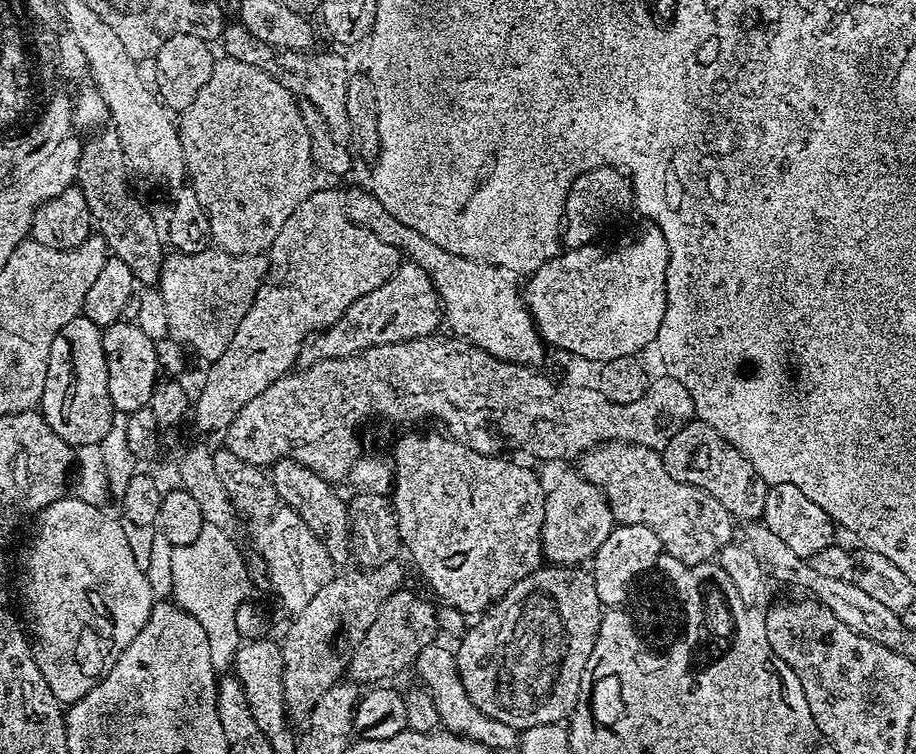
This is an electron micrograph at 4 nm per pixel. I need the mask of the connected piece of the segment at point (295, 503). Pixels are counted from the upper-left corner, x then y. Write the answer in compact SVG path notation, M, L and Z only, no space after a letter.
M279 460L277 464L271 465L270 475L281 501L291 511L297 512L302 522L306 522L306 526L314 530L318 539L323 540L333 565L340 566L354 556L354 533L350 508L344 505L343 498L332 489L335 487L329 481L323 480L321 476L314 474L314 470L293 460Z

